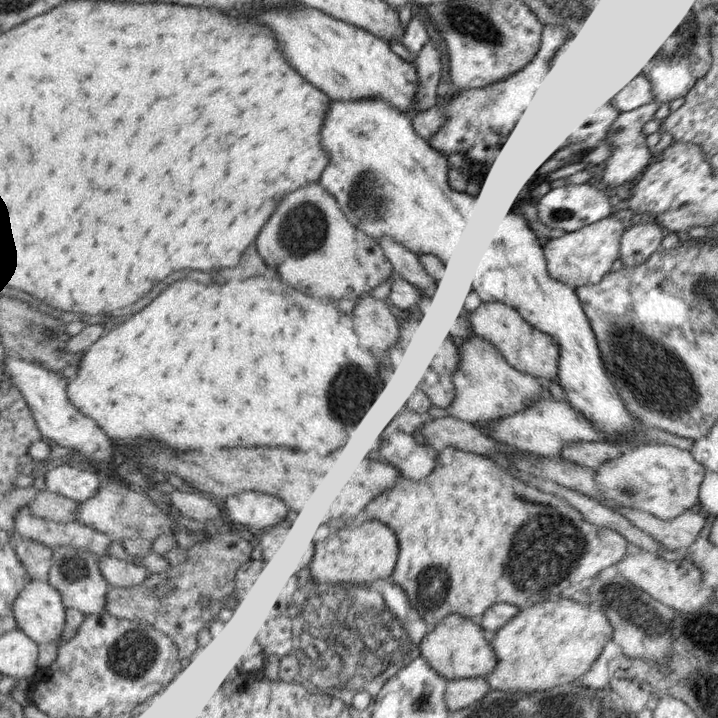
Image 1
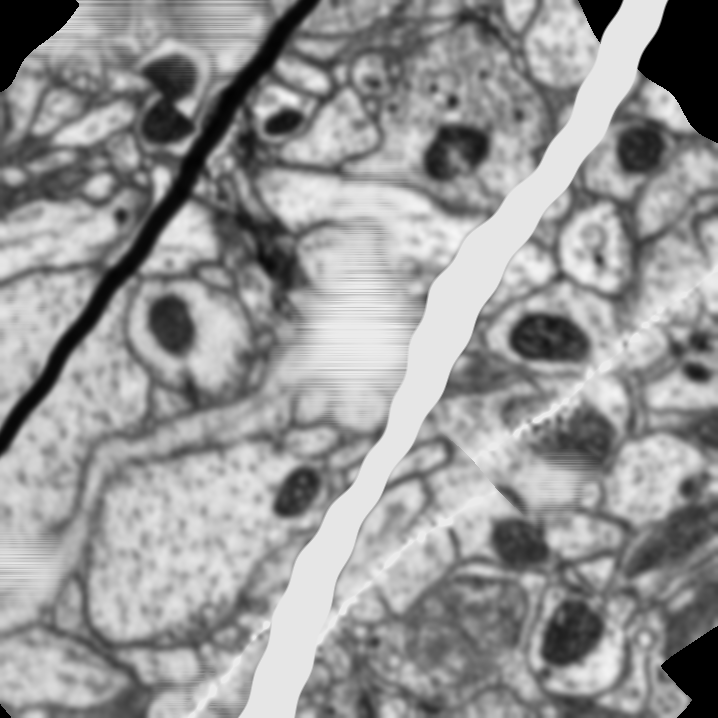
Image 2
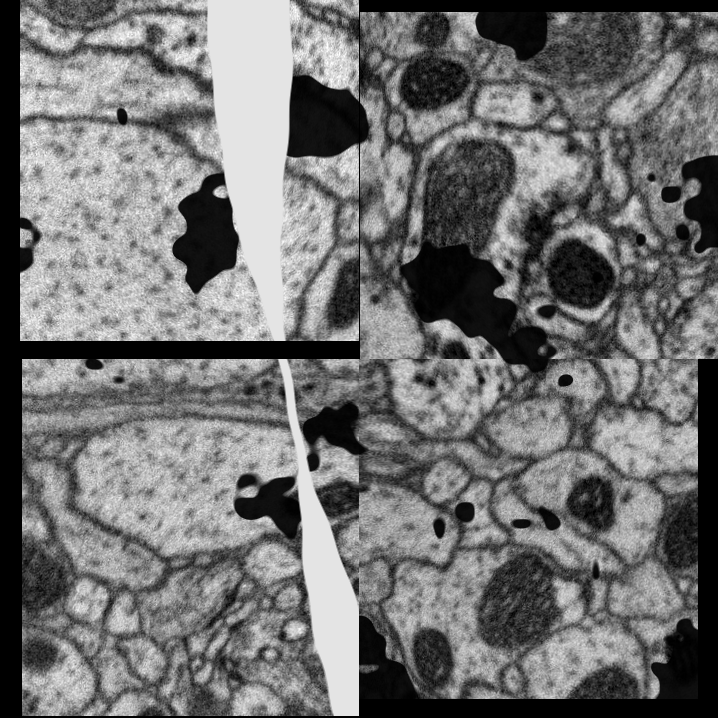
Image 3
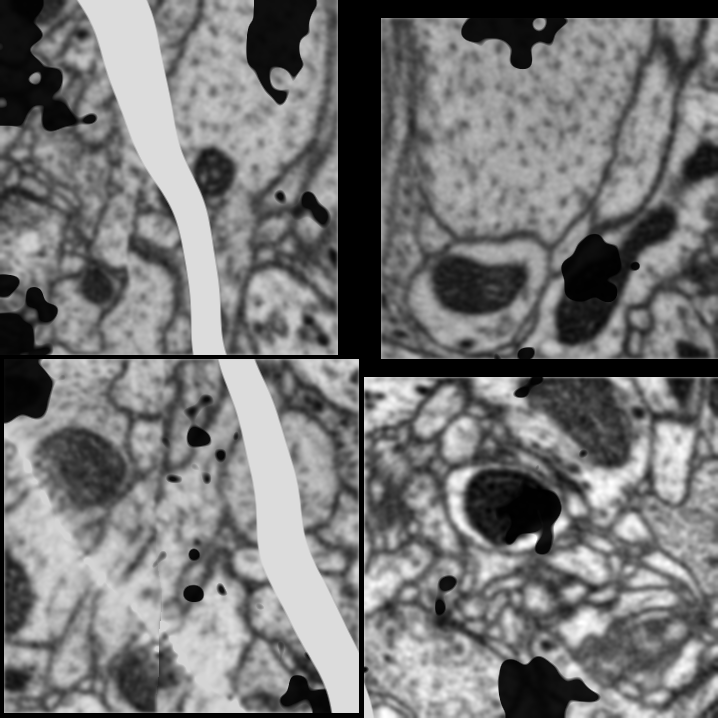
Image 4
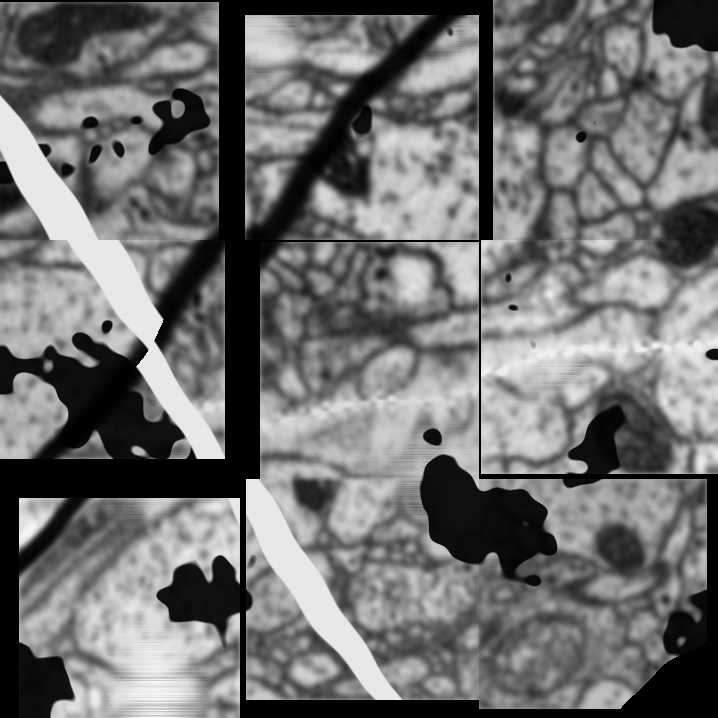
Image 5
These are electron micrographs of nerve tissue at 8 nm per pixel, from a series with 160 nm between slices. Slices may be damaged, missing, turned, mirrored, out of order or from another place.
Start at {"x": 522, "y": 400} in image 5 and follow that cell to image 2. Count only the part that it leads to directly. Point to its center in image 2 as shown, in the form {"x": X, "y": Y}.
{"x": 367, "y": 559}

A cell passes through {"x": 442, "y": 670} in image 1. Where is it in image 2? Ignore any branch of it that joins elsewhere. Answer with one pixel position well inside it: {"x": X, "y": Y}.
{"x": 574, "y": 534}

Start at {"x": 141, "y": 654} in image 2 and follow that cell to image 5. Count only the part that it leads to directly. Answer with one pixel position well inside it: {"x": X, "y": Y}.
{"x": 319, "y": 667}

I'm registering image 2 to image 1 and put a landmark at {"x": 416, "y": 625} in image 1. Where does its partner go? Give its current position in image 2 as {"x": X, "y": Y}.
{"x": 514, "y": 576}

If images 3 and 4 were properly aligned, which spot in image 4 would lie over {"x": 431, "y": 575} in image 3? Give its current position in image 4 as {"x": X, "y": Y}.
{"x": 117, "y": 378}

